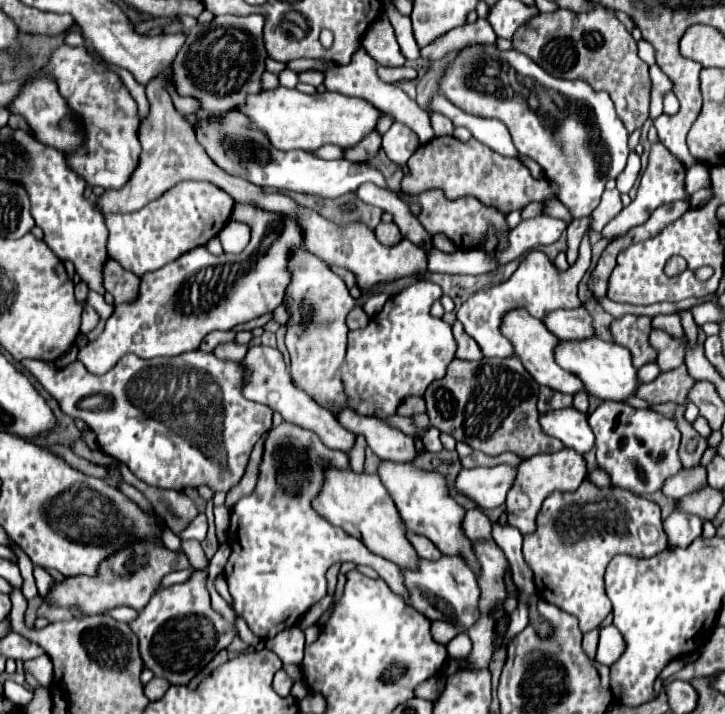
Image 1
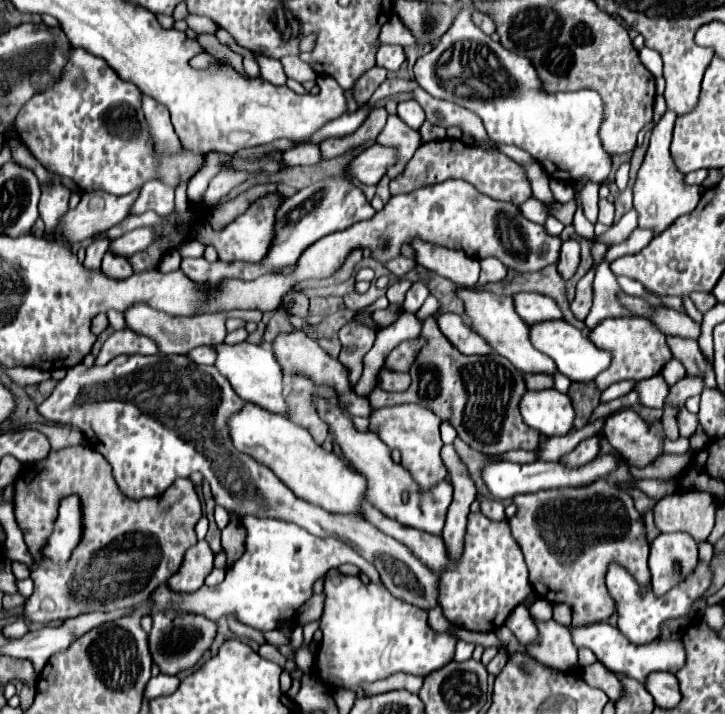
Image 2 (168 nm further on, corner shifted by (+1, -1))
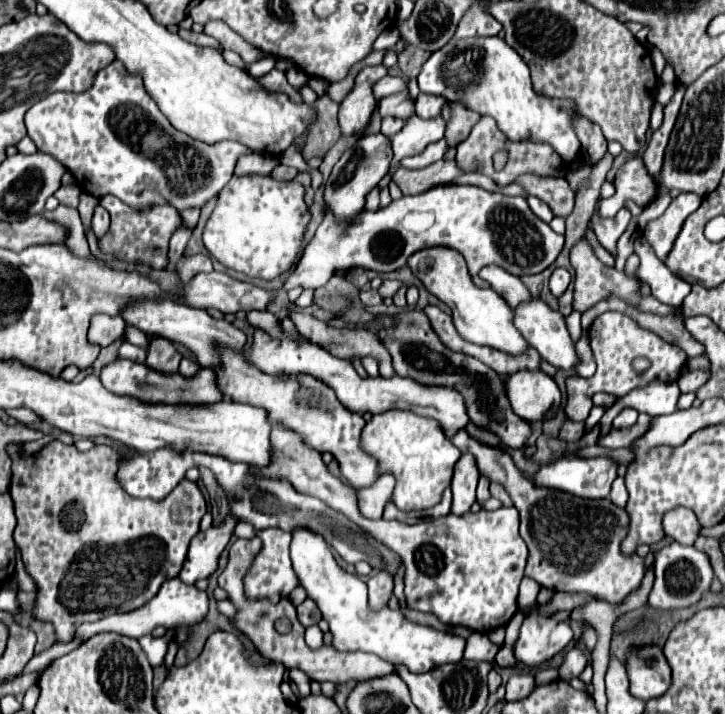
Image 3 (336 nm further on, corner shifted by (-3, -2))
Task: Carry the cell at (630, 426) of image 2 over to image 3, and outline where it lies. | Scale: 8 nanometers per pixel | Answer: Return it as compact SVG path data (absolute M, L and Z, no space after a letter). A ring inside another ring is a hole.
M624 408L616 418L614 418L614 428L630 428L636 424L638 412L634 408Z

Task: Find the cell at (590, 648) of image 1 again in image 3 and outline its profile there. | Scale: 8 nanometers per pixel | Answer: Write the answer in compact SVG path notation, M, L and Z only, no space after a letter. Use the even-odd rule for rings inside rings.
M570 650L564 664L560 666L560 680L572 680L580 676L580 672L586 668L586 658L580 650Z

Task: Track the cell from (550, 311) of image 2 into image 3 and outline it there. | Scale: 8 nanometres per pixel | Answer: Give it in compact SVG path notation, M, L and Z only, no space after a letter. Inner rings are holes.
M484 266L478 276L488 282L506 302L510 308L516 308L520 302L532 298L528 288L522 284L522 280L518 276L508 274L504 268L500 266Z

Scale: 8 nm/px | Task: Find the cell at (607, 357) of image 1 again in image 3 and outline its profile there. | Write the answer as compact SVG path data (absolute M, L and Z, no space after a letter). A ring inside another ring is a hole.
M532 298L526 302L520 302L514 308L514 326L520 330L520 334L524 336L524 340L536 348L542 356L542 360L546 360L548 364L556 366L556 368L564 368L564 370L572 370L578 364L578 356L574 350L574 342L568 336L566 324L564 324L564 316L560 312L554 312L546 306L546 302L542 302L540 298Z

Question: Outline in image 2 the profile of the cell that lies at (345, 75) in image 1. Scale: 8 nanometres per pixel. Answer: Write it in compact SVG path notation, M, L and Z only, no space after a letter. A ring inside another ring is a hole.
M404 101L398 105L398 117L412 129L420 129L424 123L424 111L416 101Z

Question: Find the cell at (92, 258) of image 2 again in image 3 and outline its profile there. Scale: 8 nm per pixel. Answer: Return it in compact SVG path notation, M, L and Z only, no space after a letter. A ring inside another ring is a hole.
M98 204L96 210L94 210L94 216L92 216L92 228L96 232L96 236L102 236L108 232L108 226L110 226L110 216L108 212Z

